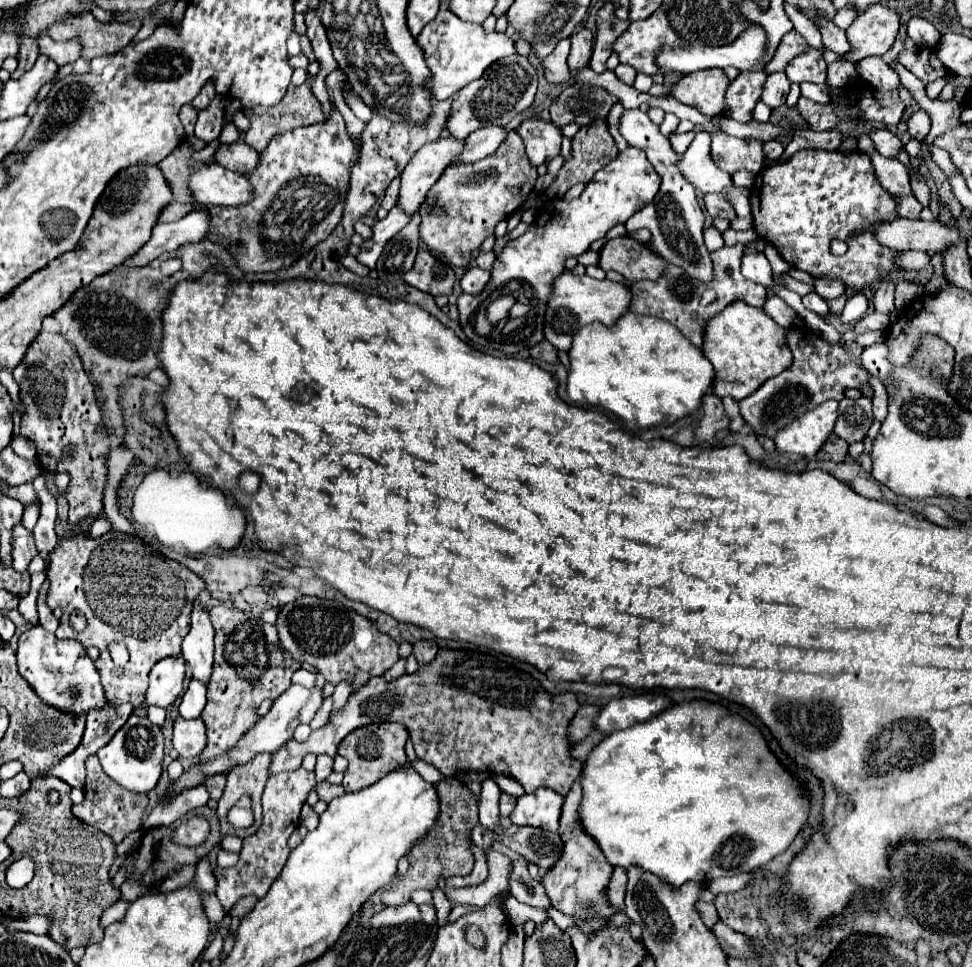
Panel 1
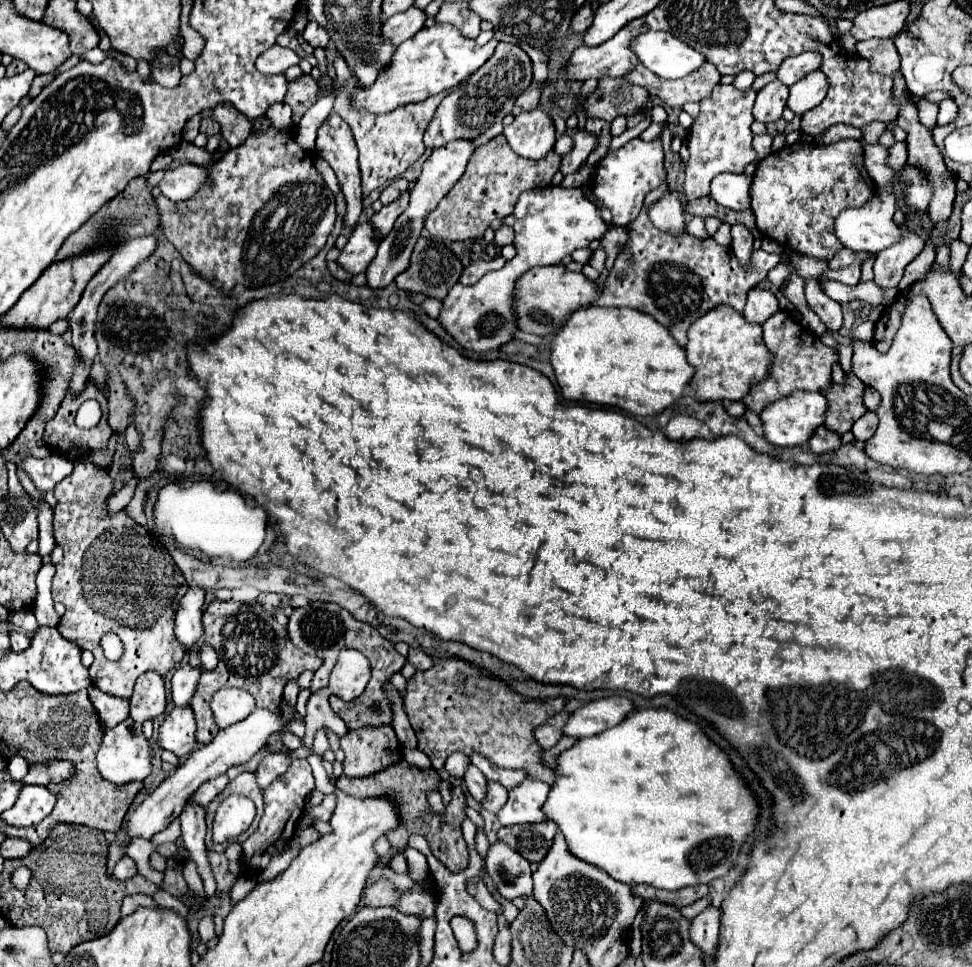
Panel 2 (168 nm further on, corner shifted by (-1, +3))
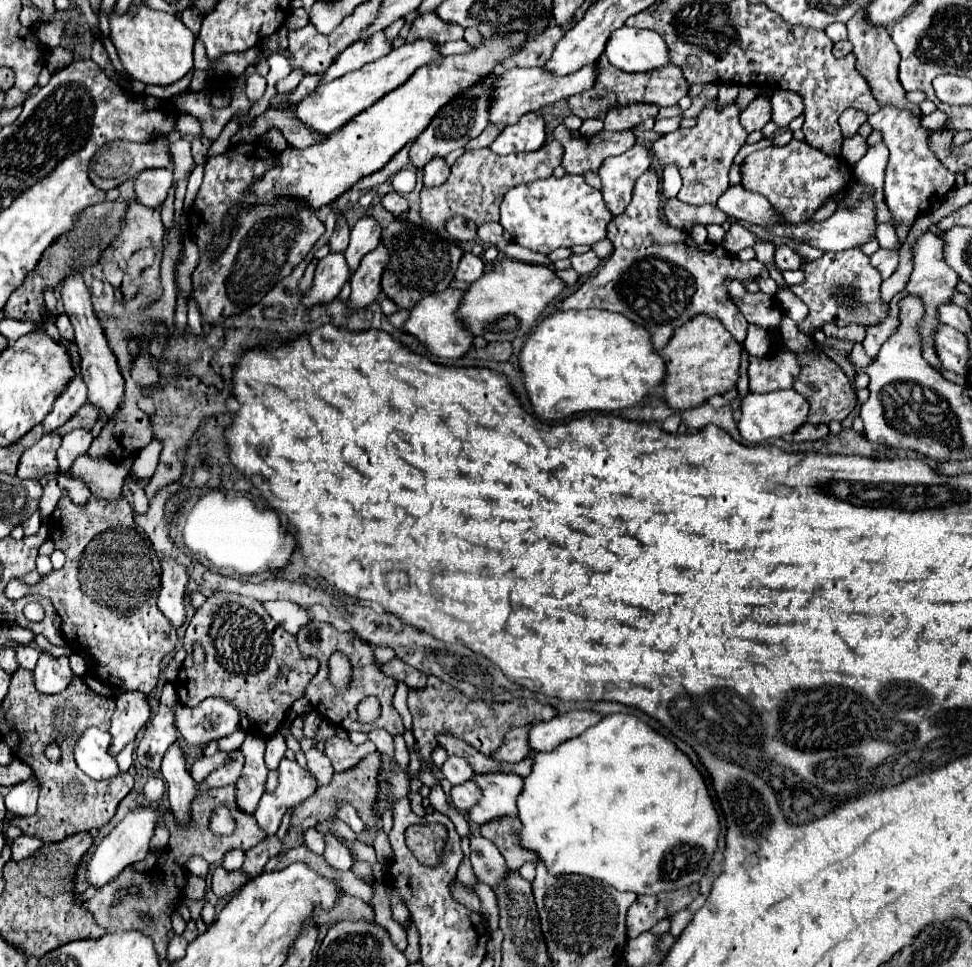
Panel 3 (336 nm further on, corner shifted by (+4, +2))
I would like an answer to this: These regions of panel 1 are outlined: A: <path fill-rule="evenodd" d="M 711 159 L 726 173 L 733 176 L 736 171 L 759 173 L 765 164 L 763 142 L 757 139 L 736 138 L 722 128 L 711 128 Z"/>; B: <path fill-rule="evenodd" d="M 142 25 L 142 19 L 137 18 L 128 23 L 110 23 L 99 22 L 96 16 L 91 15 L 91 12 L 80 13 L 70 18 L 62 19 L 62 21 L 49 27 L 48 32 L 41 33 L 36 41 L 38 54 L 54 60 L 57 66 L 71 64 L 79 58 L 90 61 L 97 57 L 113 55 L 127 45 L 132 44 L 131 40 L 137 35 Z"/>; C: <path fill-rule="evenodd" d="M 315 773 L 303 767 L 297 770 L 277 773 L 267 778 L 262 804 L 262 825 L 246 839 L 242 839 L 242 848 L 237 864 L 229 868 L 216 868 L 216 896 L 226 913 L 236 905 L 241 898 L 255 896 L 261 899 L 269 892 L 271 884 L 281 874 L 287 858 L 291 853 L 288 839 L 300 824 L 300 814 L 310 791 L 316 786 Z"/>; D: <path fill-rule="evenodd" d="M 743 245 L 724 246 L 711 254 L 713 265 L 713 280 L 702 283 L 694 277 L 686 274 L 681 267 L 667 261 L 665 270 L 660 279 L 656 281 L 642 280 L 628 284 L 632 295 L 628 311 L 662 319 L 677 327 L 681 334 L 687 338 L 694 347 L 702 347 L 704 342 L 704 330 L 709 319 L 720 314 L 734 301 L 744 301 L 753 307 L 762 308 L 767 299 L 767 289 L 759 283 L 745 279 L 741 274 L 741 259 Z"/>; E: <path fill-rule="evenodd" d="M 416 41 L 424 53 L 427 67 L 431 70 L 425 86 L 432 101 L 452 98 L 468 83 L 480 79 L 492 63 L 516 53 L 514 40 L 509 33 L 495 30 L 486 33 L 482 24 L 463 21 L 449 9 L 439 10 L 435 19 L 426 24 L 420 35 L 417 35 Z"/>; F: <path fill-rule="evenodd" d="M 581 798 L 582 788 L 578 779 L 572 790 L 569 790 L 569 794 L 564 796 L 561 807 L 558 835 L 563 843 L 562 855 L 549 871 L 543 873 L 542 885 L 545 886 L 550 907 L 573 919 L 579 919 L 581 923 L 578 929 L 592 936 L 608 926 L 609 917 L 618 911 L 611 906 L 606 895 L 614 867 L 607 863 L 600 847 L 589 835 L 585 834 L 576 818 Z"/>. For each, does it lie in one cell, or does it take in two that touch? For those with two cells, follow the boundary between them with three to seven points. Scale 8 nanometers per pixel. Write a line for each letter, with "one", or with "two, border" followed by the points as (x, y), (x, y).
A: one
B: two, border (47, 33), (56, 41), (75, 38), (81, 47), (81, 57)
C: one
D: one
E: one
F: one

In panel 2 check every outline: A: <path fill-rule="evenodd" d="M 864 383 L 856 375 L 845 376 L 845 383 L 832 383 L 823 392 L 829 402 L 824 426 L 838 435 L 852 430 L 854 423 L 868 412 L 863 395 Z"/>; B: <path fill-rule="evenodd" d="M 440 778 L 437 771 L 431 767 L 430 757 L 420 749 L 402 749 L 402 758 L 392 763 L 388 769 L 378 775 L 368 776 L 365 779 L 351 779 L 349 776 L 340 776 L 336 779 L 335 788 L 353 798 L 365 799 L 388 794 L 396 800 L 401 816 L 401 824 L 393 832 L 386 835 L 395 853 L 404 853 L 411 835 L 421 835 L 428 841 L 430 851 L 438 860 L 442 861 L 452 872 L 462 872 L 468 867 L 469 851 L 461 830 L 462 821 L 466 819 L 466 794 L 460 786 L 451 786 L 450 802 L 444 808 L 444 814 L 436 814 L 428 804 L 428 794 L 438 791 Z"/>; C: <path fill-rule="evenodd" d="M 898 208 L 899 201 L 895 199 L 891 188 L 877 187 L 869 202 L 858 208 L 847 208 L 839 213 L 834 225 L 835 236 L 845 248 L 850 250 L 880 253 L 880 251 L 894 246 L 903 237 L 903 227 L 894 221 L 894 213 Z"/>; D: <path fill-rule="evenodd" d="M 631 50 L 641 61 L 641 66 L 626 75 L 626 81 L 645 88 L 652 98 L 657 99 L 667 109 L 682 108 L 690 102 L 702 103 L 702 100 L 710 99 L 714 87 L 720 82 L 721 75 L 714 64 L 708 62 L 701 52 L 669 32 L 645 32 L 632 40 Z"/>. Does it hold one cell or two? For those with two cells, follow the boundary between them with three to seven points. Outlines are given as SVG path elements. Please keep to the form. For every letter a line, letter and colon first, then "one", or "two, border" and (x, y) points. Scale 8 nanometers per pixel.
A: one
B: two, border (401, 758), (414, 766), (430, 767)
C: one
D: two, border (707, 61), (689, 74), (678, 78), (662, 77), (643, 64), (641, 65)

